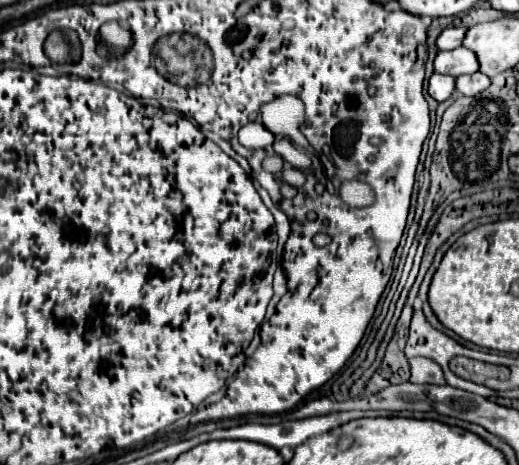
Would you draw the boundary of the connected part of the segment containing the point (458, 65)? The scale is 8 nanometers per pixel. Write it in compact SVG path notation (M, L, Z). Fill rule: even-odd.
M462 46L448 52L438 52L434 58L434 74L448 74L452 78L458 78L462 74L474 72L478 72L476 56Z

